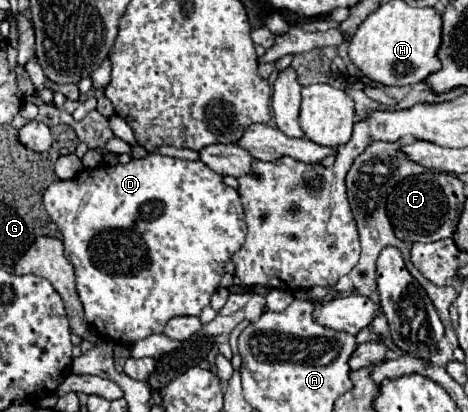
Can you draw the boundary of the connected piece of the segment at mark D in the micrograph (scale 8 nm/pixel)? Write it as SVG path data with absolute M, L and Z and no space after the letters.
M147 154L141 160L133 158L129 164L117 164L117 166L105 164L99 168L93 168L93 170L83 170L71 180L53 182L43 194L43 204L45 204L45 210L49 212L51 220L59 226L59 230L63 234L65 256L75 268L77 292L79 292L79 298L83 302L87 322L93 324L99 332L101 332L101 324L103 324L103 332L117 344L133 344L133 342L143 340L151 334L161 334L165 324L173 316L199 316L201 310L205 306L209 306L213 292L219 288L219 282L225 274L223 272L225 262L229 262L233 252L237 252L243 246L245 234L247 234L247 224L243 220L243 208L241 208L239 194L233 188L225 186L223 178L219 174L215 174L211 168L207 168L199 160L191 162L191 160L169 158L169 156L161 156L161 154Z

